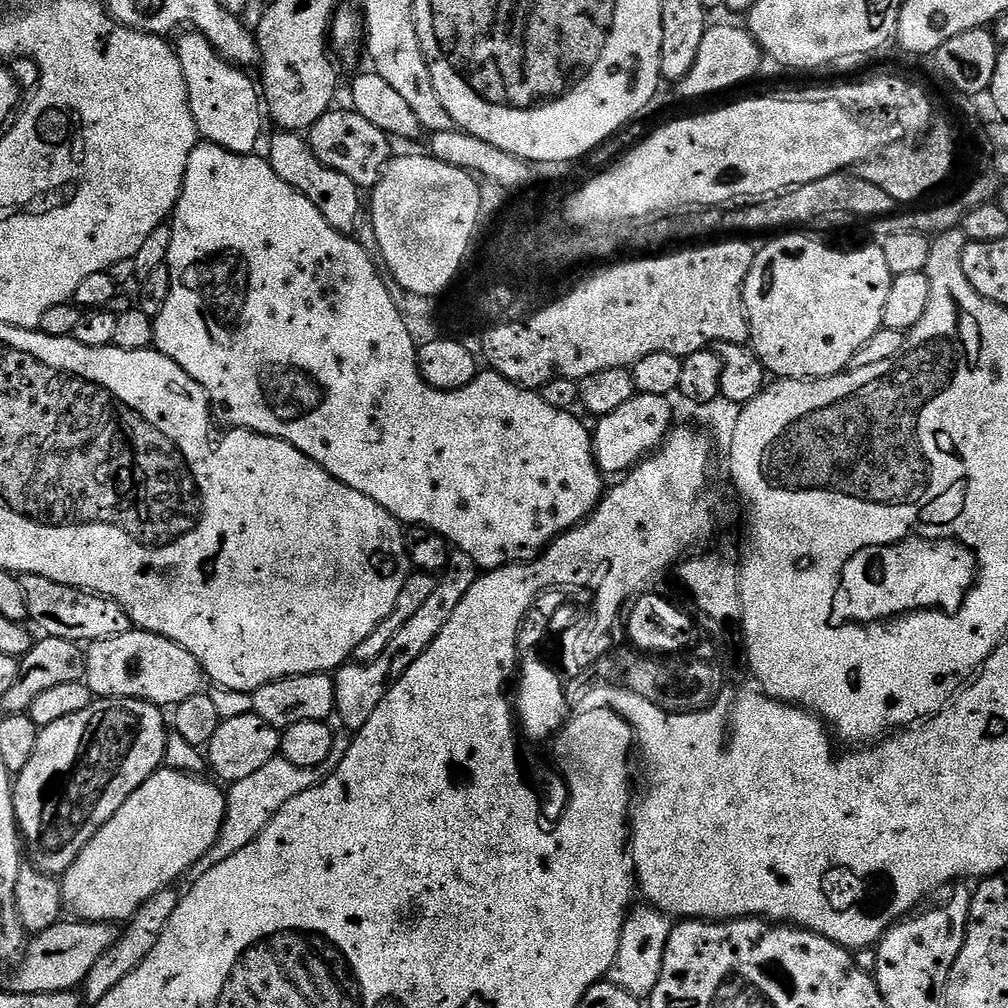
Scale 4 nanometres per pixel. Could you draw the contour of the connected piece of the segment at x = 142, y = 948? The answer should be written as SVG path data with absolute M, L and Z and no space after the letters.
M175 887L163 888L158 894L154 894L154 898L146 901L133 914L131 920L123 925L124 932L122 928L110 946L110 950L106 950L106 954L102 954L102 958L98 958L98 962L94 962L94 970L90 970L90 974L82 985L83 999L87 1003L89 1000L89 1005L95 1006L98 1002L102 1002L102 998L106 998L106 994L110 994L110 990L114 990L114 986L118 986L118 982L122 982L122 978L126 978L126 974L138 970L138 966L142 966L146 954L150 954L150 950L154 950L154 946L158 946L158 938L162 938L162 930L166 930L166 922L170 922L170 914L174 914L181 898L181 893L176 891Z

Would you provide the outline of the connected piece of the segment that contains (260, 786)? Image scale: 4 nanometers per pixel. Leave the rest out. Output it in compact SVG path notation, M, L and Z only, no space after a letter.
M277 754L266 766L262 766L255 774L250 774L247 778L242 778L234 785L227 789L228 806L222 830L210 846L208 855L198 858L194 866L186 873L189 881L202 878L206 870L214 870L218 862L226 862L226 858L234 858L242 846L250 846L266 830L266 826L290 802L290 798L298 798L306 790L310 790L316 784L321 784L326 777L336 769L337 761L335 759L322 762L322 766L294 766L294 762L286 762L283 756Z

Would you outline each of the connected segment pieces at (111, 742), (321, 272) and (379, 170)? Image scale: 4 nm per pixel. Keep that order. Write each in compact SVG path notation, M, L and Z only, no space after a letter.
M96 698L86 710L40 730L34 758L15 777L12 790L26 856L36 869L63 877L86 842L118 814L122 802L160 771L170 735L160 712L161 705L148 700Z
M197 143L190 154L190 162L186 162L186 178L176 209L170 217L170 227L172 237L166 261L170 294L160 313L154 317L156 333L152 343L155 351L178 362L178 366L182 366L182 370L186 370L186 374L190 374L190 378L206 390L209 401L220 407L228 426L246 428L260 436L273 436L292 444L306 454L306 458L322 466L322 470L338 478L338 482L350 486L350 490L358 490L358 494L374 498L374 502L378 502L378 506L399 520L401 525L434 530L455 551L470 554L480 570L504 568L507 564L537 559L552 541L577 524L583 524L595 512L596 505L605 495L606 485L592 452L589 425L587 428L572 412L554 410L554 406L549 406L541 398L539 391L511 384L507 378L491 370L481 371L469 387L456 388L453 392L443 392L427 384L416 361L418 346L410 338L410 330L406 330L402 314L398 314L394 306L394 298L390 298L388 284L373 253L366 251L351 235L334 230L334 226L318 214L318 206L314 206L310 198L298 194L294 186L282 182L282 178L274 174L272 165L263 155L243 156L217 144Z
M330 110L314 126L309 128L306 139L310 150L314 150L314 158L322 162L330 170L338 170L338 174L346 174L362 190L371 190L376 187L377 182L382 178L384 169L388 167L393 159L393 141L378 126L366 122L362 114L351 110L336 112Z

